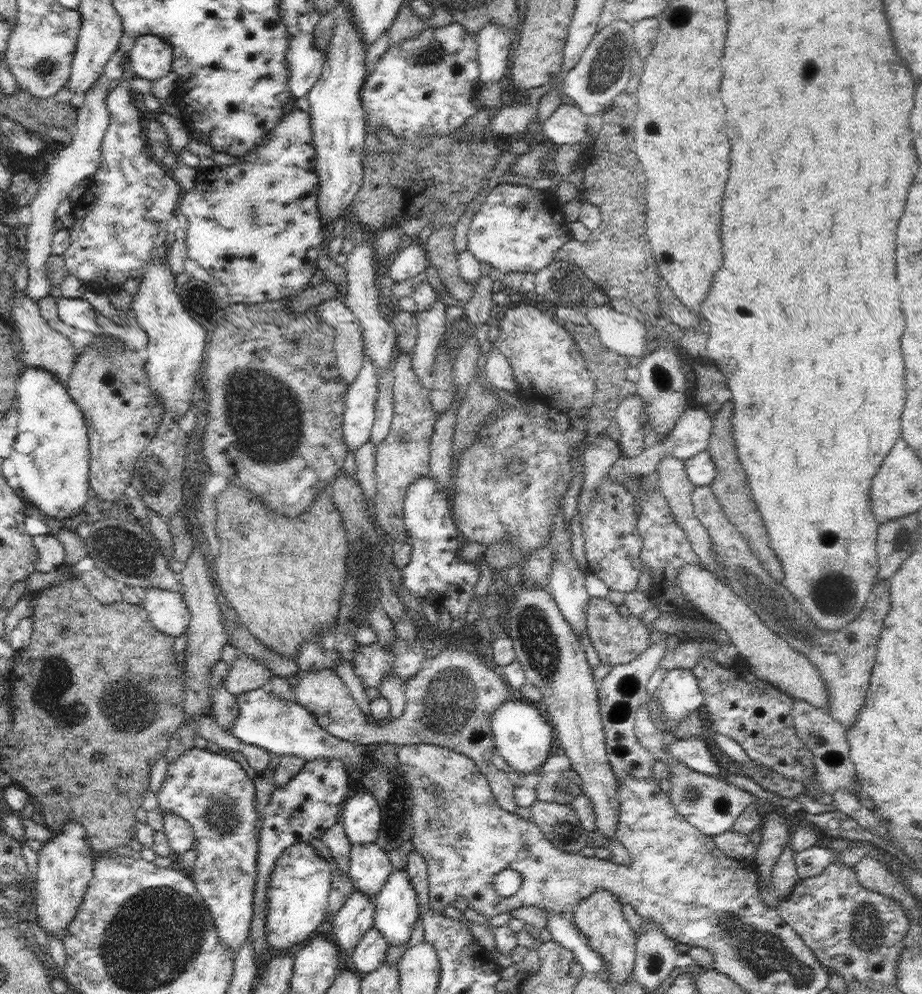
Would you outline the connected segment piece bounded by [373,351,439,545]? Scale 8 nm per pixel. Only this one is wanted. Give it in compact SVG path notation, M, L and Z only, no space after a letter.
M397 352L392 359L391 369L394 373L392 395L394 395L393 416L388 436L375 451L376 495L374 495L374 520L380 524L388 537L394 538L397 545L409 540L404 524L406 491L410 484L429 474L430 442L436 426L436 416L426 408L428 398L427 385L420 382L412 367L412 355Z

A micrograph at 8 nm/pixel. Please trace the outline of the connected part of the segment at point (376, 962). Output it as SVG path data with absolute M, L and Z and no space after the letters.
M372 925L372 928L362 935L352 951L354 968L360 973L368 973L378 969L386 959L388 947L388 941L384 935Z

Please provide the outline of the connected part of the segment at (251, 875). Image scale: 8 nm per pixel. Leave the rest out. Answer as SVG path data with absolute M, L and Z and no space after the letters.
M192 747L192 749L188 751L184 751L182 755L178 755L176 759L172 759L172 761L168 762L166 778L162 783L162 789L158 791L158 807L162 810L163 813L172 812L172 814L178 814L190 824L192 831L194 832L195 844L197 857L194 863L194 867L190 869L191 878L195 882L196 888L200 893L200 896L204 899L204 904L210 909L210 913L212 913L212 919L214 919L214 926L218 929L218 936L220 936L220 941L224 943L224 945L228 945L230 947L230 951L236 954L242 947L242 944L246 942L246 939L250 935L250 926L252 920L252 914L254 910L254 890L256 884L256 856L258 856L258 837L260 836L261 823L258 823L258 812L256 811L256 793L254 789L254 783L242 765L238 763L234 758L230 758L230 756L225 756L220 752L211 752L209 749Z

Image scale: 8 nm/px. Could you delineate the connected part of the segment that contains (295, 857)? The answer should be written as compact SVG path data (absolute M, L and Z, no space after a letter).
M299 842L284 848L274 862L274 872L268 886L268 914L265 939L270 953L280 952L306 938L322 924L328 911L329 892L332 888L328 861L310 843Z

